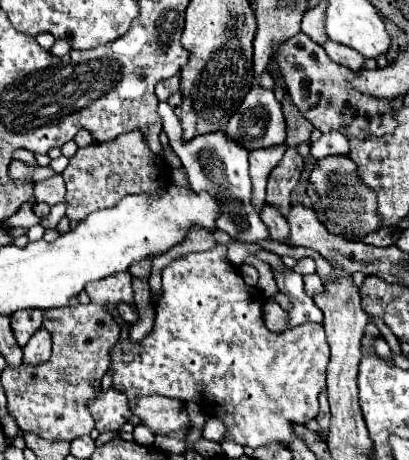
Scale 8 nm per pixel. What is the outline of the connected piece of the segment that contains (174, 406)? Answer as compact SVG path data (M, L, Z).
M146 395L130 399L130 411L156 435L168 435L178 429L188 429L190 419L184 401L162 395Z

